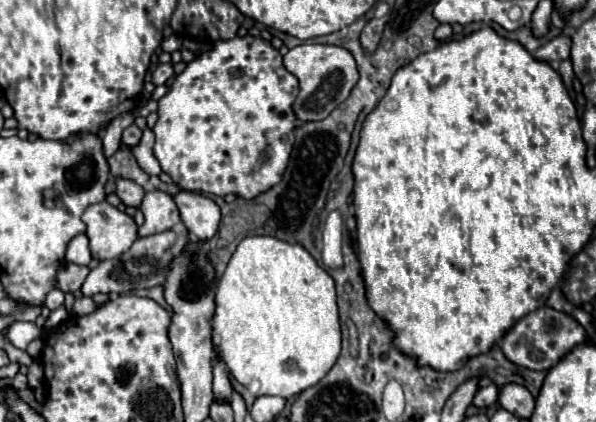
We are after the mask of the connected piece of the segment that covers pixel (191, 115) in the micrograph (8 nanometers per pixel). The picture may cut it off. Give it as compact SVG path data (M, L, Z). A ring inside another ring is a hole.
M243 36L215 42L209 52L187 64L183 74L171 82L171 90L159 100L159 120L153 126L153 132L157 140L155 156L163 172L185 190L215 196L237 194L243 198L255 198L269 190L281 180L281 172L285 172L289 162L295 128L289 104L293 104L297 92L297 78L283 68L281 54L267 40Z

